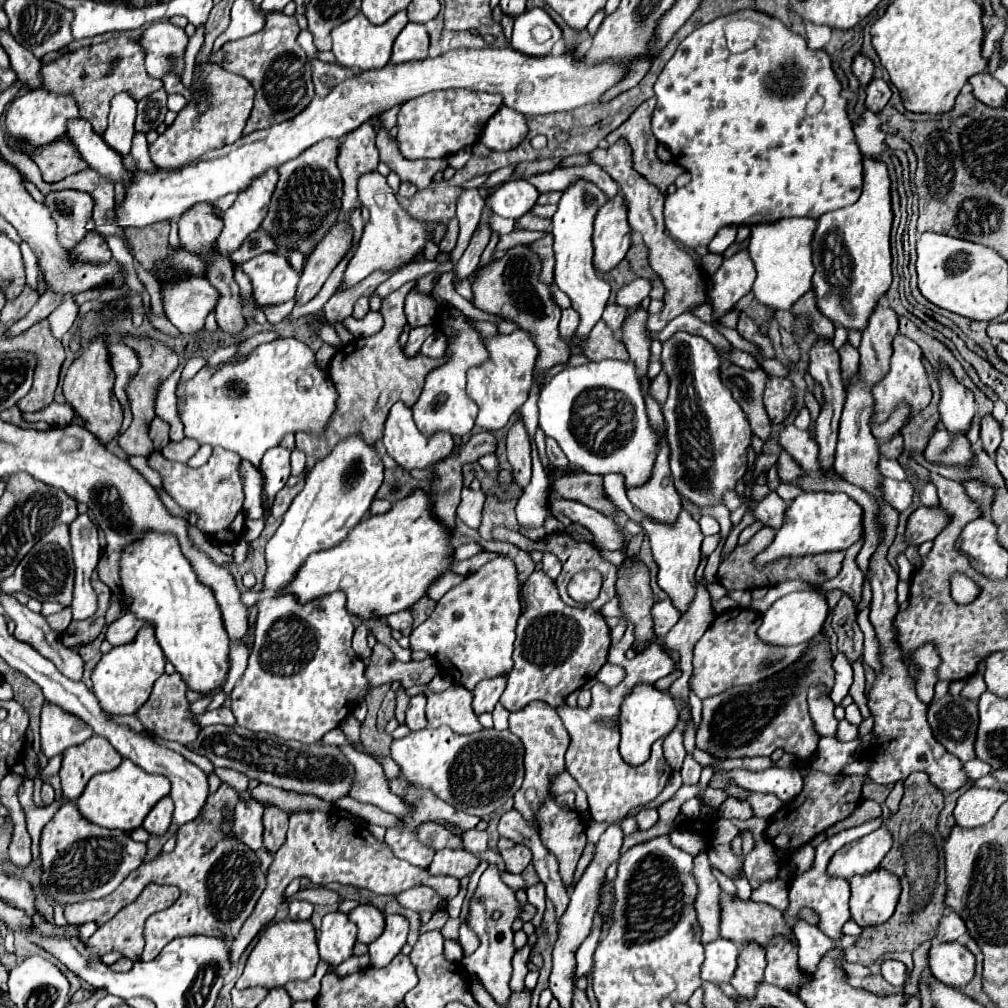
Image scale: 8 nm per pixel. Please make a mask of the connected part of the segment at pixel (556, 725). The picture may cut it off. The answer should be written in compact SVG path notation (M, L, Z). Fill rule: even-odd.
M531 701L529 705L525 705L525 709L511 713L509 729L525 745L525 781L523 781L521 789L515 793L515 809L539 833L539 825L537 825L535 817L537 817L541 805L545 803L545 799L549 795L553 795L553 791L551 791L553 783L551 781L557 775L561 775L563 771L567 771L565 769L565 751L569 747L569 733L565 729L561 717L557 715L557 711L549 705L545 705L545 701Z

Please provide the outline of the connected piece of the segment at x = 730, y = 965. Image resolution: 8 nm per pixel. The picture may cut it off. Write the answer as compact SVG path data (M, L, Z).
M719 937L717 941L705 943L705 961L701 965L701 979L711 983L727 983L737 967L739 945Z

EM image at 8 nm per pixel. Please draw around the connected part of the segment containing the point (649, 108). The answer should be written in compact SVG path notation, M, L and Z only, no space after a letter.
M649 99L643 105L639 105L629 119L617 127L613 133L609 133L607 143L613 145L617 139L625 137L633 149L633 167L653 185L661 189L661 193L667 193L667 187L685 171L675 161L663 163L657 157L657 139L651 133L651 113L655 109L657 99Z

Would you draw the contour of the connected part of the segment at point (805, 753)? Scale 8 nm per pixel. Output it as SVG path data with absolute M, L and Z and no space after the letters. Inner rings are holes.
M821 631L809 641L805 657L801 657L797 665L789 665L789 669L777 673L777 677L767 677L757 685L739 685L717 697L707 697L703 701L703 721L697 731L697 747L719 759L771 755L777 747L783 747L787 753L795 753L801 761L809 761L817 749L817 731L809 715L807 691L809 687L823 685L829 695L834 683L829 637Z

